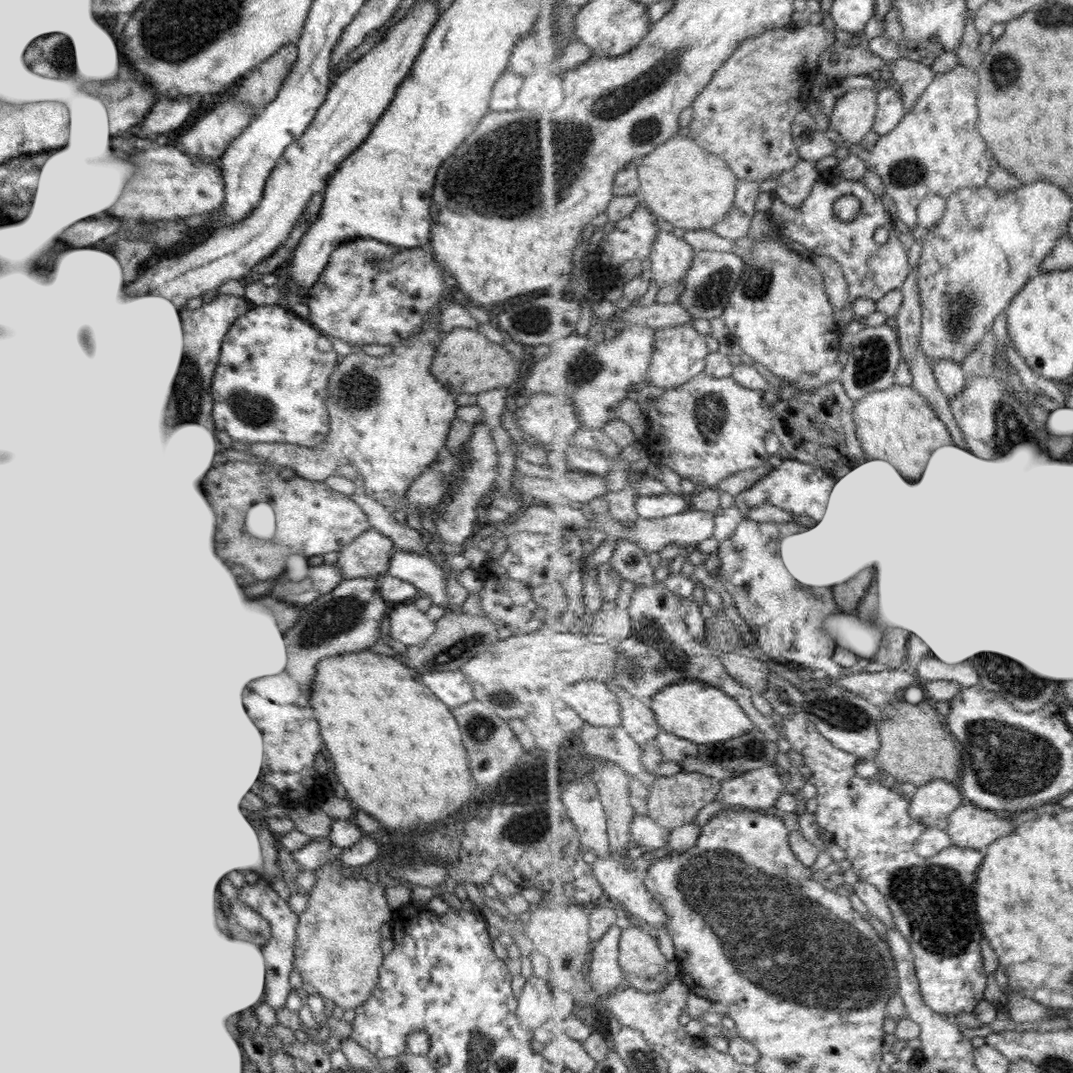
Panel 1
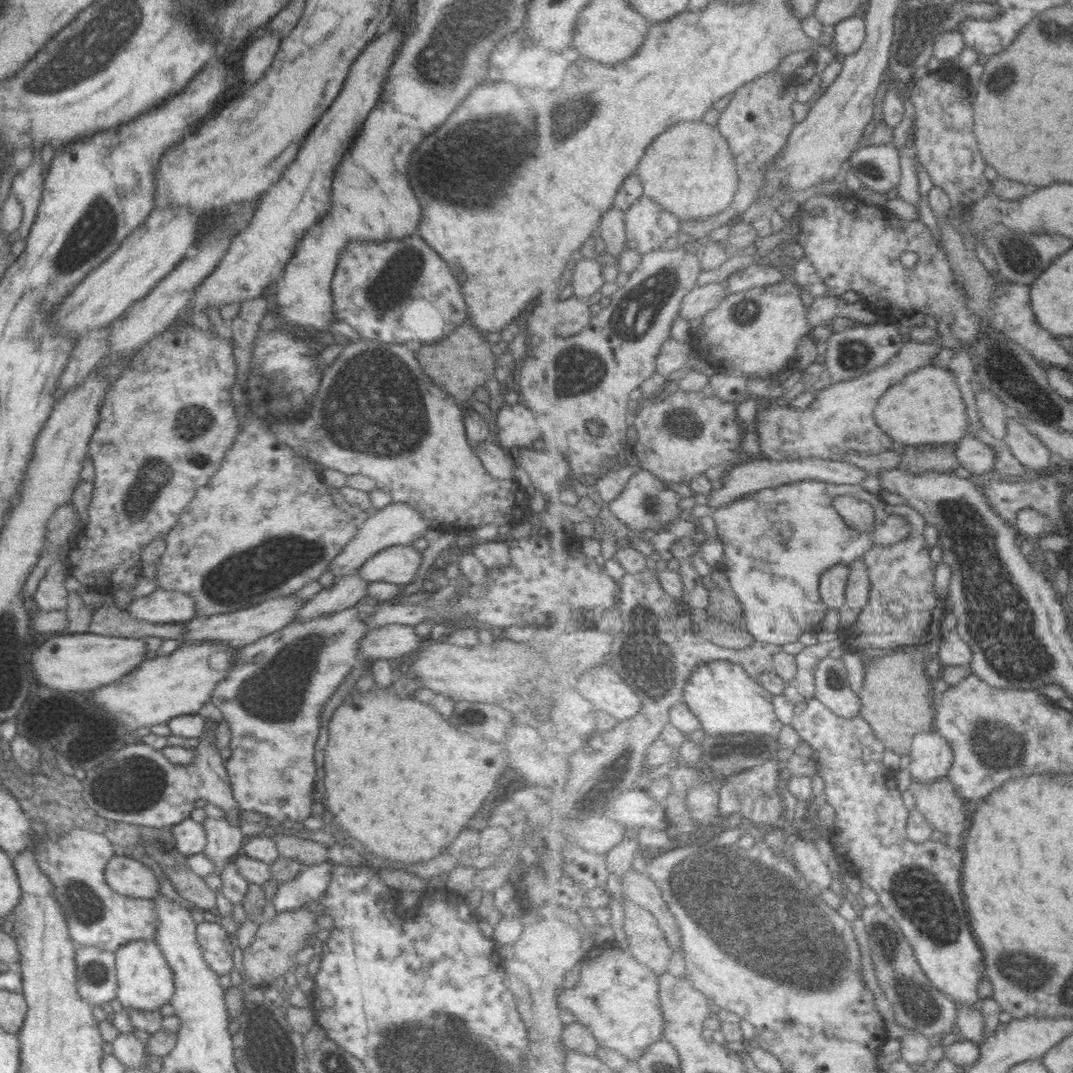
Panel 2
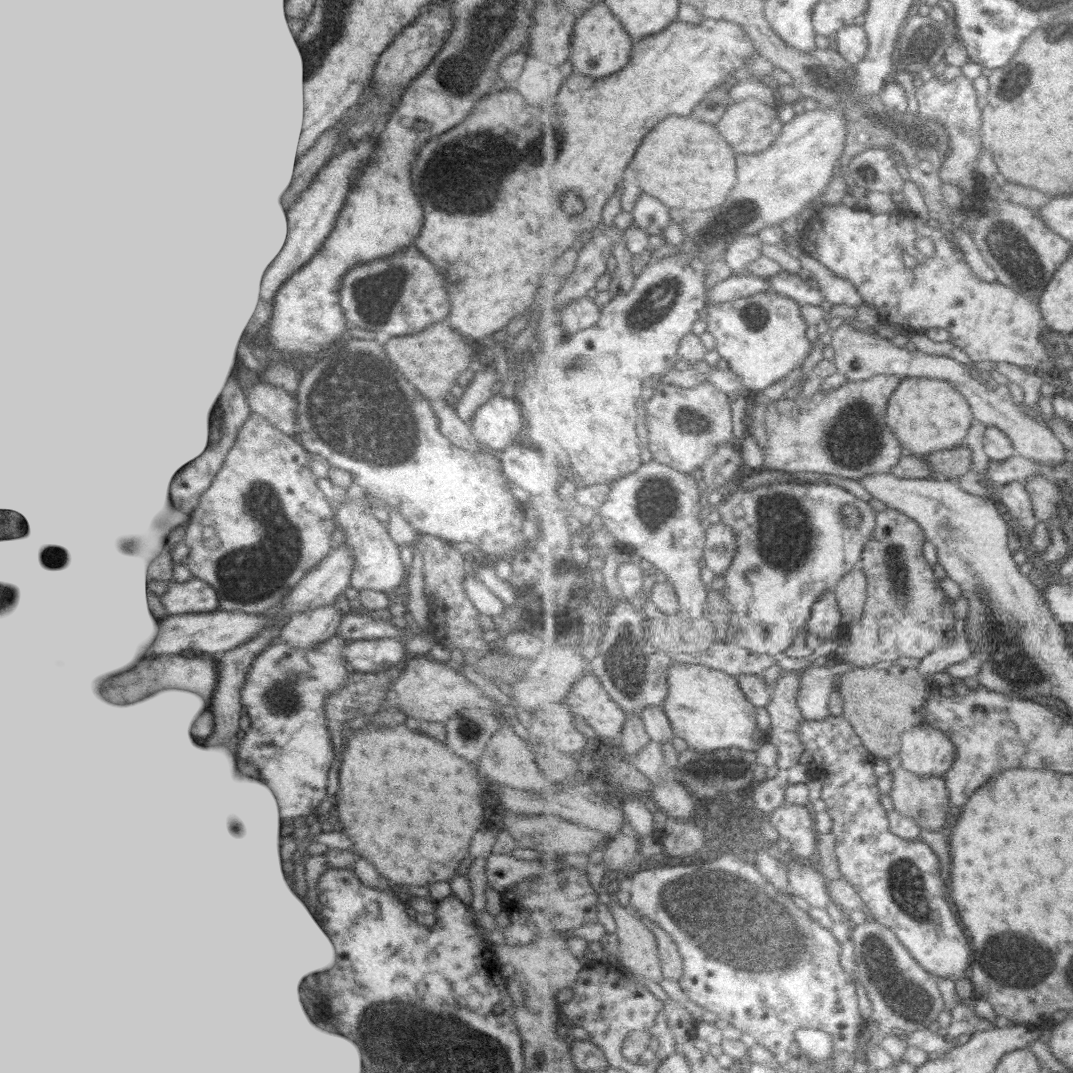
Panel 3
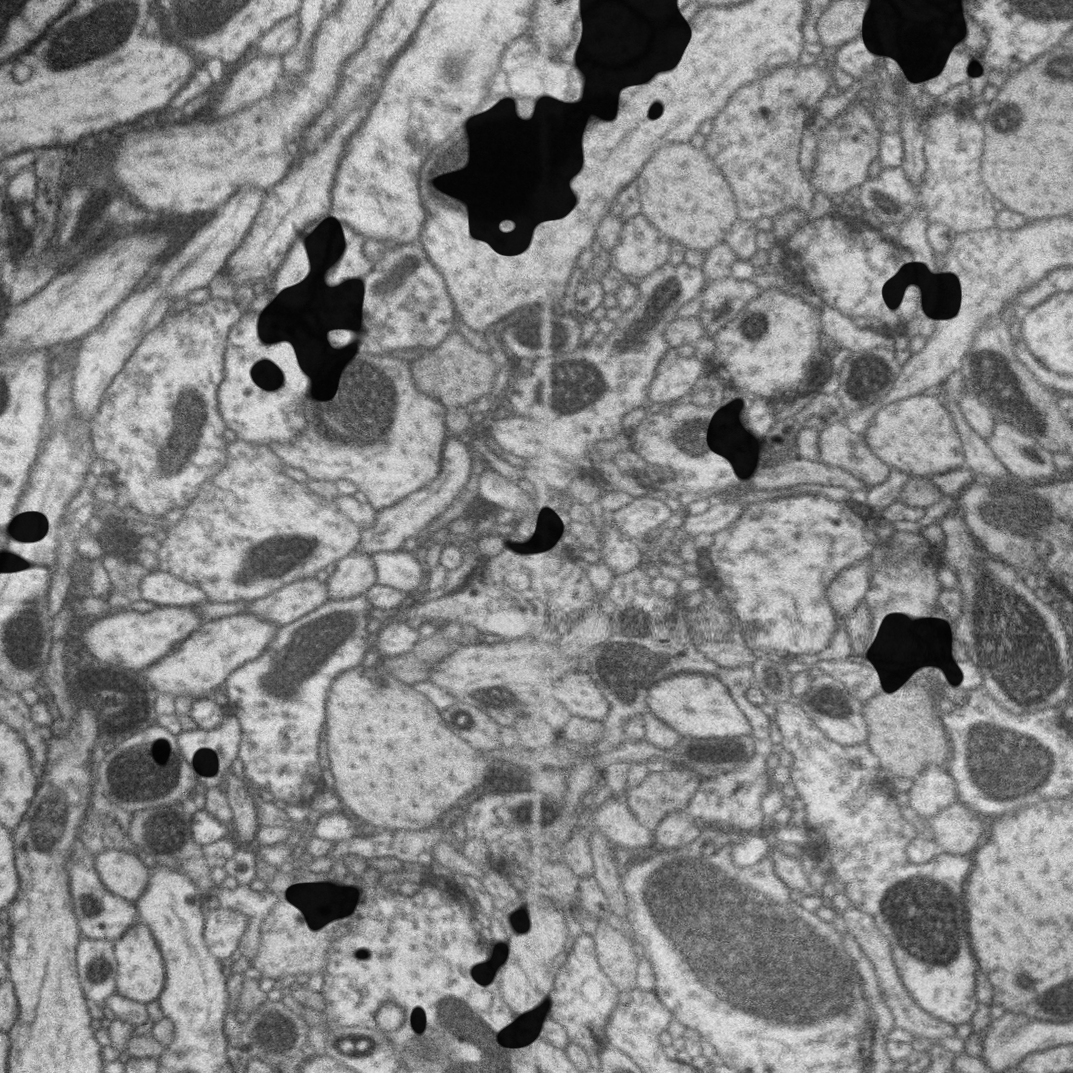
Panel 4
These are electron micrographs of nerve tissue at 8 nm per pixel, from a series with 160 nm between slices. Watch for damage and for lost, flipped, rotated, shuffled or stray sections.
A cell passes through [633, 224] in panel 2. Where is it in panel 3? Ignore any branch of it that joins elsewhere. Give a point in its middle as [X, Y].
[654, 216]

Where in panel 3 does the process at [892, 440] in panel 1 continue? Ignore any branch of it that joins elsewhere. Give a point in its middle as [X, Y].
[929, 415]

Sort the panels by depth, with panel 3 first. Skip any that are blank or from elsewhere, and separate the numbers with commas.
3, 2, 4, 1

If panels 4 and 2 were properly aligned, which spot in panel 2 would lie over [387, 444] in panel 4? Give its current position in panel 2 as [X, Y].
[408, 435]

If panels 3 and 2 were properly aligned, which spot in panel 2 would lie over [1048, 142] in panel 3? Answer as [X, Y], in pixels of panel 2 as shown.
[1041, 131]

